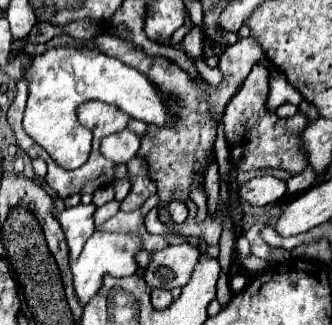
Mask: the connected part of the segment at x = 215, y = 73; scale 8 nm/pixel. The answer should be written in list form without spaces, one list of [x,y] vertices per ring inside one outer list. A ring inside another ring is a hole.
[[[196,59],[194,63],[196,63],[198,73],[202,75],[202,79],[204,79],[206,83],[210,83],[210,85],[214,85],[214,87],[220,87],[220,83],[224,81],[224,77],[222,77],[222,71],[218,71],[218,67],[210,69],[210,67],[206,67],[206,65],[204,65],[204,61],[202,61],[202,59]]]

